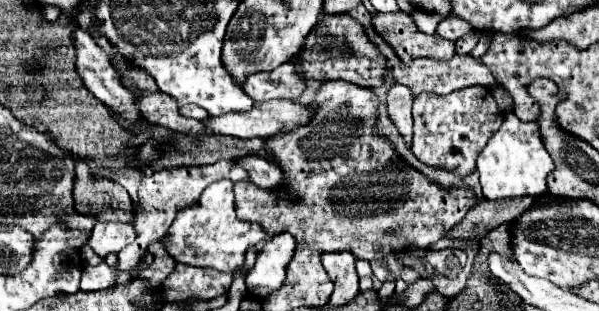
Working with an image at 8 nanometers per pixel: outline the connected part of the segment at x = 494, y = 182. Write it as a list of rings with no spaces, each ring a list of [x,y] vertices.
[[[514,113],[504,115],[502,127],[490,137],[478,155],[478,173],[482,193],[486,199],[504,199],[516,195],[542,195],[546,193],[546,177],[554,169],[548,151],[542,145],[536,121],[524,123]]]

